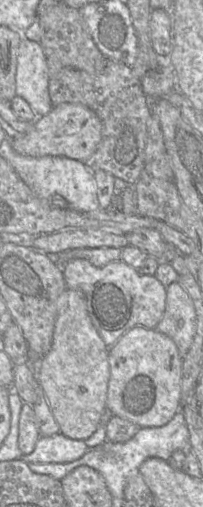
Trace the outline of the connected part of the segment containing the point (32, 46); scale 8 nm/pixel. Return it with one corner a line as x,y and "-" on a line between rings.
38,19
22,33
17,52
16,96
25,99
38,117
48,114
53,105
49,96
49,71
40,45

